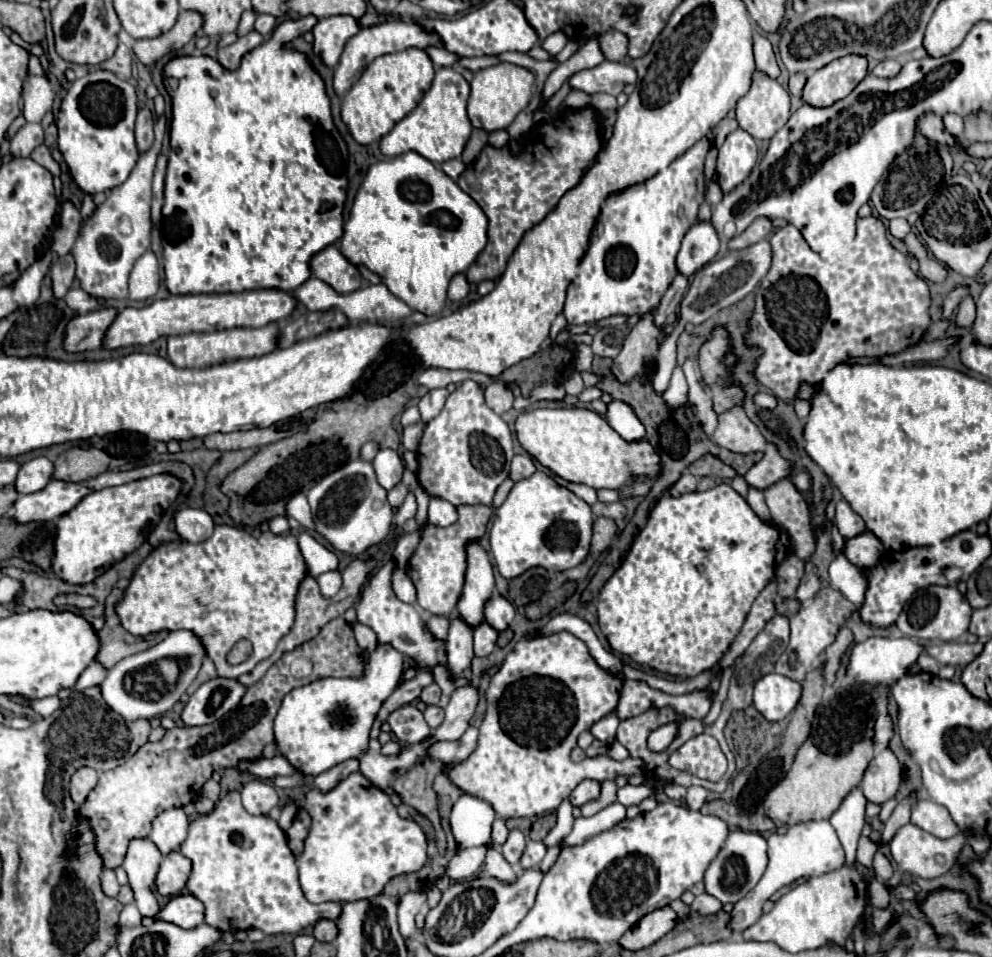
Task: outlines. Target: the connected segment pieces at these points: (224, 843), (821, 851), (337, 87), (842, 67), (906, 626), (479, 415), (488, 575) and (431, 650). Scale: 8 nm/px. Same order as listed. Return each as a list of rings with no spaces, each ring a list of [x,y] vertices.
[[[229,792],[215,804],[213,812],[205,816],[199,814],[195,820],[191,820],[189,836],[179,846],[179,852],[187,856],[193,864],[191,876],[187,880],[187,892],[203,902],[205,924],[221,932],[235,934],[237,930],[257,928],[265,934],[297,934],[303,928],[313,926],[321,918],[337,920],[337,916],[341,914],[341,906],[335,902],[311,904],[303,896],[303,890],[299,888],[297,862],[287,844],[285,832],[273,818],[249,814],[241,804],[239,792]]]
[[[813,820],[813,822],[795,824],[795,826],[787,828],[787,832],[783,832],[783,834],[777,834],[777,832],[771,834],[767,838],[767,842],[769,842],[769,866],[767,866],[763,878],[739,904],[735,904],[735,908],[731,912],[729,926],[735,932],[743,932],[751,924],[755,924],[761,916],[761,908],[763,908],[765,900],[771,898],[771,894],[775,894],[783,886],[799,880],[799,878],[805,878],[805,876],[833,872],[845,864],[845,850],[829,820],[819,820],[819,822]]]
[[[383,22],[379,26],[371,26],[371,28],[361,28],[347,44],[345,44],[345,50],[341,54],[341,60],[337,64],[337,68],[333,70],[333,90],[335,94],[341,98],[357,80],[359,76],[363,74],[365,66],[369,62],[373,62],[377,56],[383,56],[383,54],[393,54],[393,52],[401,52],[409,46],[415,46],[415,48],[427,48],[427,46],[441,46],[439,38],[435,34],[429,34],[429,32],[423,32],[417,24],[413,22]]]
[[[845,56],[829,62],[807,78],[803,102],[815,108],[827,108],[855,90],[867,76],[867,60],[863,56]]]
[[[931,586],[931,588],[923,588],[919,592],[915,592],[915,596],[911,596],[911,600],[903,606],[903,612],[897,618],[897,628],[913,638],[913,640],[955,640],[959,638],[967,628],[969,628],[969,620],[971,620],[971,612],[973,608],[967,604],[967,598],[953,586]]]
[[[465,380],[447,398],[445,408],[433,418],[419,442],[419,482],[427,494],[439,496],[453,506],[491,506],[497,486],[509,476],[513,444],[509,426],[485,404],[485,388],[475,380]]]
[[[481,540],[467,542],[465,552],[467,552],[467,572],[457,610],[459,616],[469,626],[475,626],[483,620],[483,606],[495,590],[495,578],[489,554],[481,546]]]
[[[390,560],[377,570],[377,574],[371,576],[371,582],[365,586],[361,596],[361,612],[357,612],[357,622],[369,626],[377,634],[379,644],[391,644],[395,650],[399,650],[403,656],[409,656],[415,660],[417,666],[433,670],[435,666],[447,668],[447,652],[445,652],[445,640],[435,638],[425,623],[430,614],[417,603],[403,604],[395,592],[391,590],[391,574],[395,570],[395,561]]]

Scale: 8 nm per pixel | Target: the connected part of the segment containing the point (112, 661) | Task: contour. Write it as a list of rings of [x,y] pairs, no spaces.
[[[119,578],[119,582],[113,586],[111,594],[105,600],[105,626],[97,632],[99,652],[95,656],[95,662],[99,662],[105,670],[113,668],[119,660],[123,660],[135,652],[143,652],[143,650],[155,646],[159,640],[159,636],[137,638],[119,624],[119,618],[113,608],[121,600],[127,584],[129,584],[127,578]]]

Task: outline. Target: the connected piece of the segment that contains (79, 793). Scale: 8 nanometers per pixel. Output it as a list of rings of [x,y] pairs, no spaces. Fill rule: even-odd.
[[[79,768],[71,776],[71,798],[75,800],[75,804],[83,804],[83,800],[87,800],[89,792],[97,784],[97,776],[99,774],[93,768]]]

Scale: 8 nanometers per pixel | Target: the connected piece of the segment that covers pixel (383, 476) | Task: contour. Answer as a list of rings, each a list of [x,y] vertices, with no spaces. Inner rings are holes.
[[[391,448],[377,452],[377,456],[373,460],[373,468],[375,468],[375,474],[377,474],[377,482],[385,490],[391,490],[393,486],[397,486],[399,480],[403,478],[403,470],[405,470],[399,454]]]

